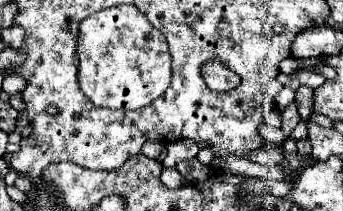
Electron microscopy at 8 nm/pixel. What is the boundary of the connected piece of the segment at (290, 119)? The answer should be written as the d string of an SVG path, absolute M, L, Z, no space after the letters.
M289 104L283 112L285 112L285 120L283 120L283 124L281 124L281 130L283 130L283 134L285 134L285 136L291 136L293 128L297 126L297 122L299 122L301 118L299 118L299 114L297 114L295 104Z

